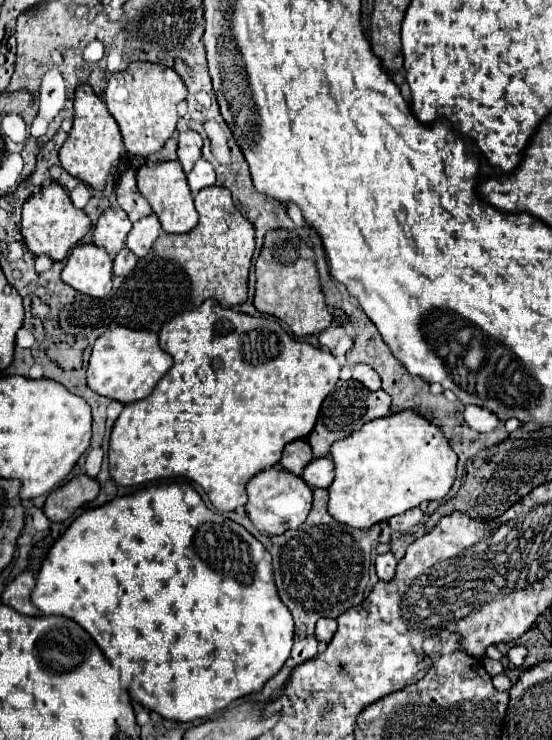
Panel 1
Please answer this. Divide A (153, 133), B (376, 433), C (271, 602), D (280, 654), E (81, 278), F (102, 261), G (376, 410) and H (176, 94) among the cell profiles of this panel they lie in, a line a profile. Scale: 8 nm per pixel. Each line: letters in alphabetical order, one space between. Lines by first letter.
A H
B
C D
E F
G

